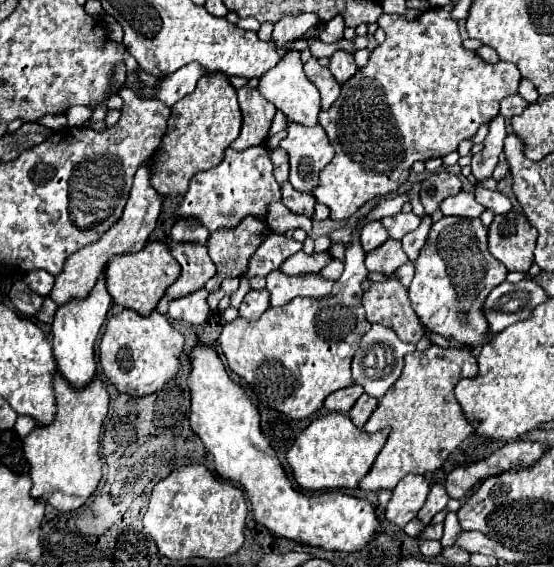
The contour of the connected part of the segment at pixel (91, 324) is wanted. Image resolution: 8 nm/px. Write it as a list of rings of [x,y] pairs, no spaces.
[[[104,276],[96,282],[94,290],[90,292],[88,298],[84,300],[72,300],[64,306],[58,308],[54,322],[52,322],[52,346],[54,346],[54,356],[56,356],[56,364],[60,374],[64,376],[64,380],[72,386],[72,388],[84,388],[88,386],[94,376],[96,376],[96,360],[94,360],[94,342],[100,334],[100,328],[104,324],[106,312],[110,308],[112,300],[110,294],[106,292],[104,286]]]

